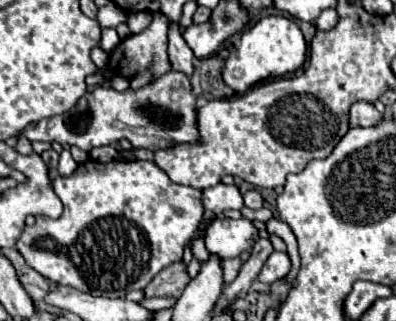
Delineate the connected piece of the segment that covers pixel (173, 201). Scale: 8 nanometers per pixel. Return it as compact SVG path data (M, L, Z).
M89 160L89 162L83 162L79 164L79 168L75 170L73 176L69 178L63 178L63 176L57 176L53 180L53 188L55 188L55 194L61 198L65 210L63 210L63 216L57 218L57 220L51 220L51 218L45 218L45 216L37 216L37 222L35 226L25 226L19 242L17 242L17 250L21 252L21 256L25 258L25 262L37 270L41 276L49 278L51 282L55 284L69 284L81 292L87 292L91 296L113 296L113 298L125 298L125 294L129 290L141 290L145 288L163 268L167 268L169 264L173 262L179 262L183 258L183 248L187 242L193 240L197 228L199 228L199 222L203 218L203 204L201 204L201 190L195 190L195 188L189 188L189 186L181 186L181 184L173 184L169 180L169 176L165 172L161 172L161 168L155 164L155 162L143 162L143 160L113 160L113 162L95 162L95 160Z

